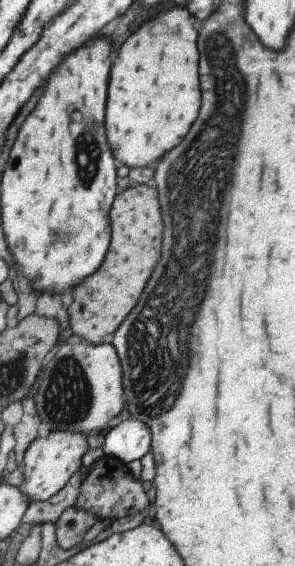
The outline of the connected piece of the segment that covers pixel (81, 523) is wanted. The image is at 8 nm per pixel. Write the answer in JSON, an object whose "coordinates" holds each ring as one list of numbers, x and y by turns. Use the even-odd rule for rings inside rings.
{"coordinates":[[73,505,66,507,54,523,57,547,69,549,79,544,95,520,96,517,89,510,76,508]]}

